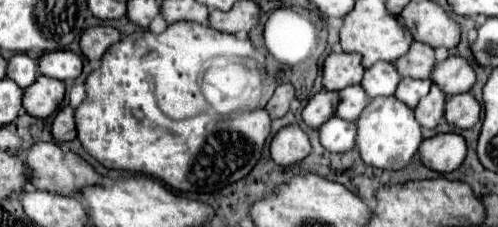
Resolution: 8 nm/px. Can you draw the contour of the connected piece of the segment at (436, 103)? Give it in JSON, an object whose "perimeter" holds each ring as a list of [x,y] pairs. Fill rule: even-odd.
{"perimeter":[[[432,83],[430,93],[422,99],[422,103],[418,103],[418,107],[414,109],[414,115],[422,127],[436,129],[436,125],[444,117],[444,105],[446,105],[444,91],[436,83]]]}

